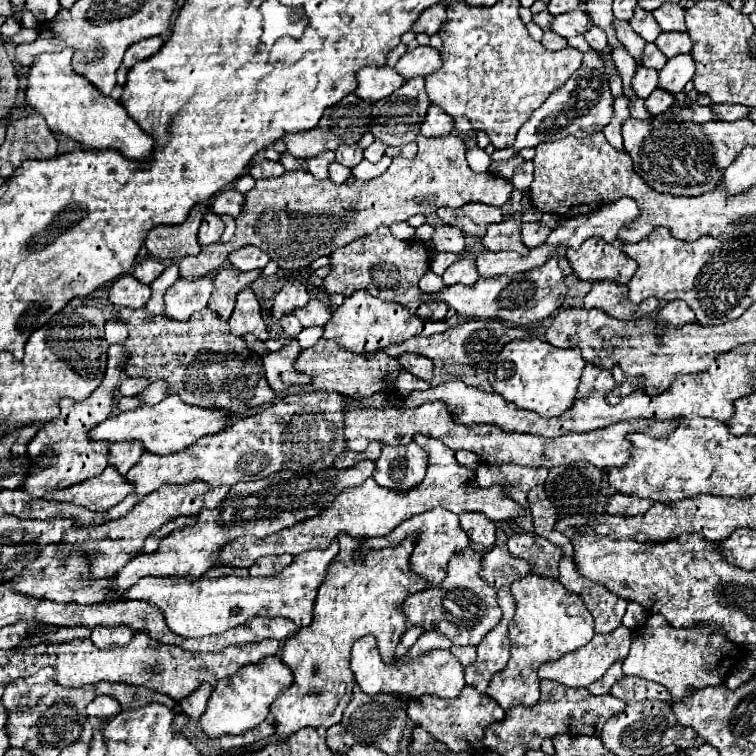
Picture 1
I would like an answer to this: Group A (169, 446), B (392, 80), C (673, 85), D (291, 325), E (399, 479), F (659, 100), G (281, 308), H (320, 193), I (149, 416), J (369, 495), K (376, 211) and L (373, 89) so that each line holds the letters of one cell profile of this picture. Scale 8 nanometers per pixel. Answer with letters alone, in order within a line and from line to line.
A I
B L
C
D
E
F
G
H K
J

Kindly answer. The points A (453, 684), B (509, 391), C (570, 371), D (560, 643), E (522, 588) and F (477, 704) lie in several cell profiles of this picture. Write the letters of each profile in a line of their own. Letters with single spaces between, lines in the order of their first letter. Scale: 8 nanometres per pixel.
A
B C
D E
F

